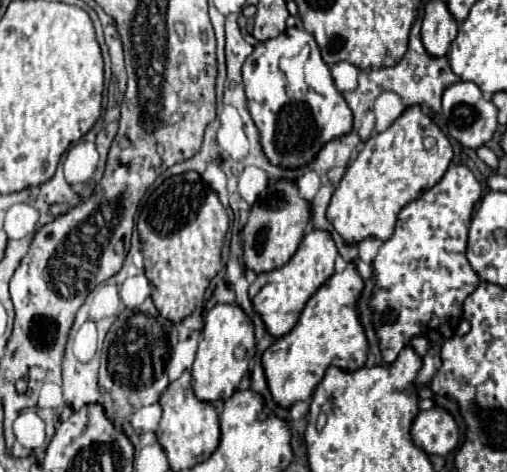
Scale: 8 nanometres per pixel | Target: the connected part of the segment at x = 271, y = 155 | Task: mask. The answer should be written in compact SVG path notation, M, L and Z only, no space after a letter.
M288 27L278 37L258 43L242 69L248 109L256 127L260 129L262 149L274 165L282 165L288 169L304 167L324 143L346 135L352 129L352 111L336 89L328 91L328 95L312 91L304 95L304 99L290 99L286 95L286 75L284 71L280 71L278 61L284 53L302 51L308 41L314 39L304 29Z

